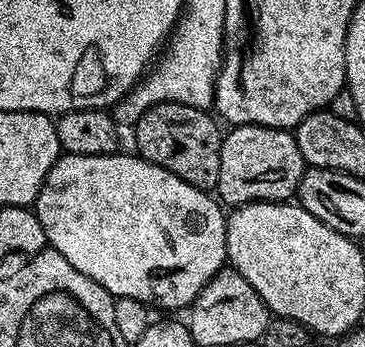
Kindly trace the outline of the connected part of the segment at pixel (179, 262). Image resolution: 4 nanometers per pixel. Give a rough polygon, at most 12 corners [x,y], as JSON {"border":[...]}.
{"border":[[60,153],[48,247],[116,299],[186,311],[224,207],[134,153]]}

